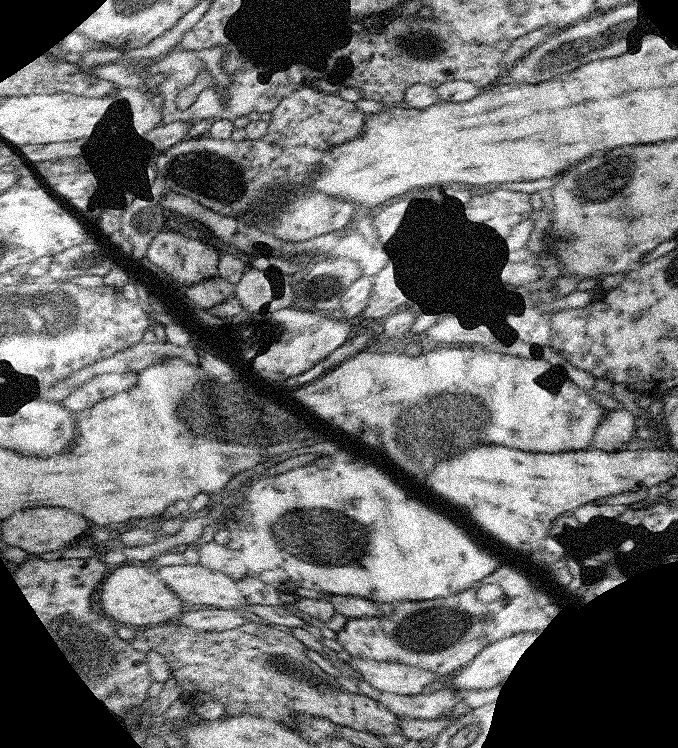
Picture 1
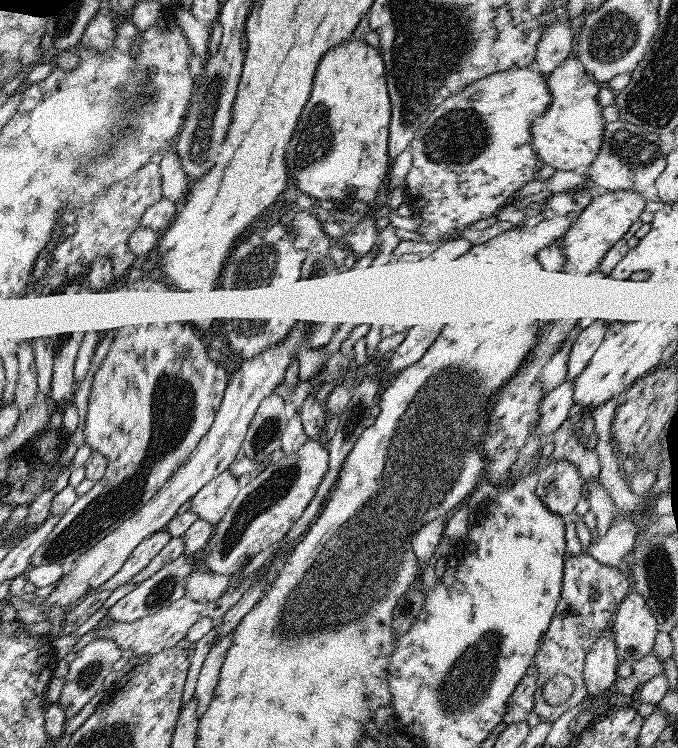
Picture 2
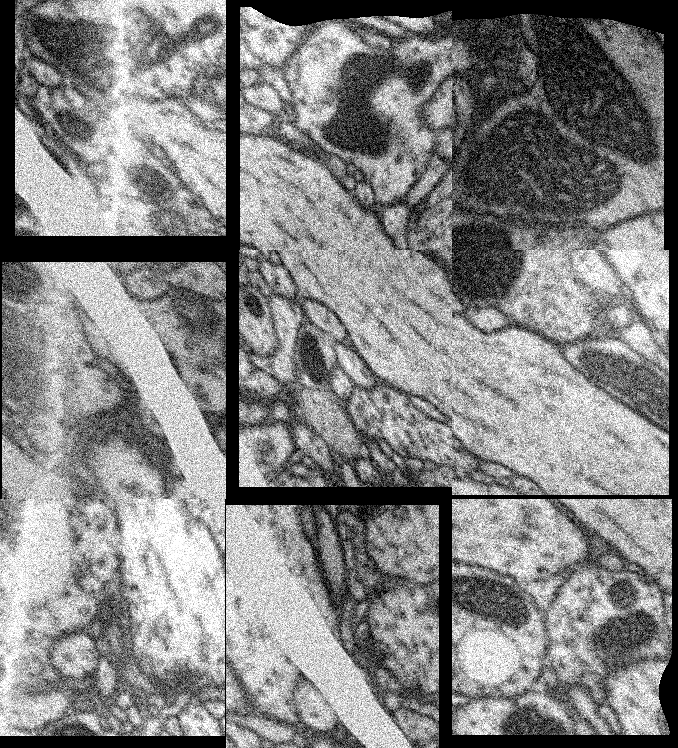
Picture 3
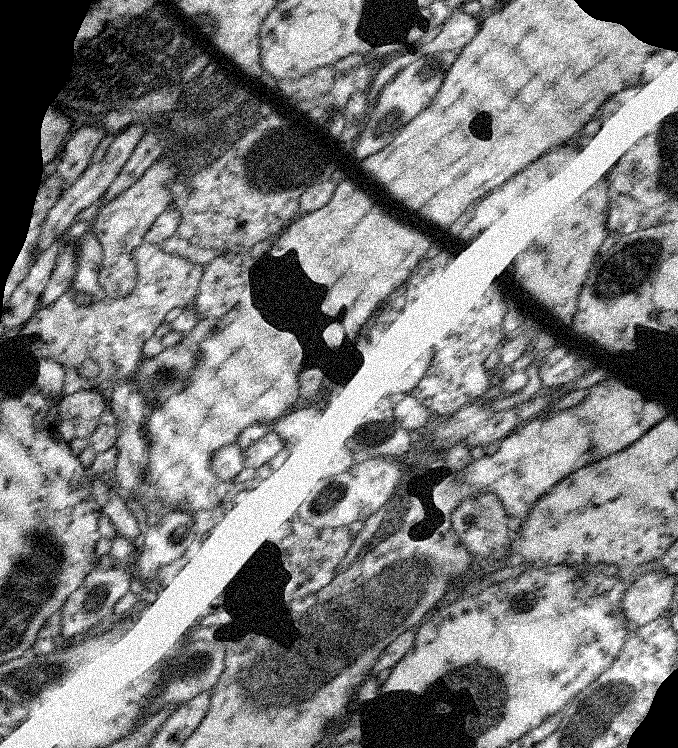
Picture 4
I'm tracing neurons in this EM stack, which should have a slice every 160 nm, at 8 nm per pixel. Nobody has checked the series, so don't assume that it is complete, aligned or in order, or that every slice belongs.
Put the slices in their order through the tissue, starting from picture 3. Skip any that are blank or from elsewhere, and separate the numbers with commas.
3, 4, 1, 2

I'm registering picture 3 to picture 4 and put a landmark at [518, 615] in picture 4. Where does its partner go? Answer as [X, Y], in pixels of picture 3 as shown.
[74, 536]

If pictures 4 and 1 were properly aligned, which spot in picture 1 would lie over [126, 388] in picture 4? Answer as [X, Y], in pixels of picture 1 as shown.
[180, 155]

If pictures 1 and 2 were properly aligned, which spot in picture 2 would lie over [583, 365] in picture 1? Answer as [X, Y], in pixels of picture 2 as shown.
[459, 237]

